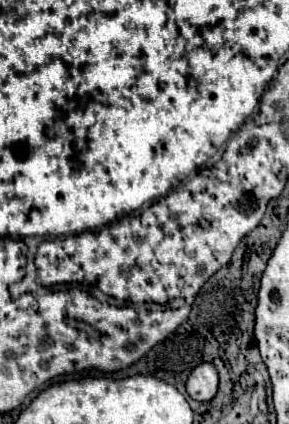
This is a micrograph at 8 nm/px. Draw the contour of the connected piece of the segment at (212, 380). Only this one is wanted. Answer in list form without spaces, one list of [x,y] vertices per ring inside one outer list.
[[[203,362],[191,372],[187,380],[187,394],[193,400],[209,402],[217,394],[217,384],[219,384],[219,378],[217,378],[215,366],[209,362]]]

